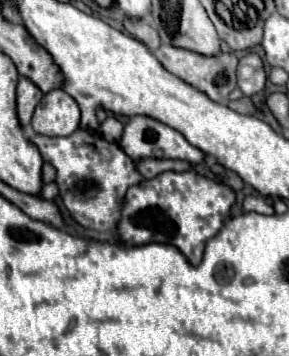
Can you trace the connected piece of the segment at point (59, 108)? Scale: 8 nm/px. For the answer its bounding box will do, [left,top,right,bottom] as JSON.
[32,89,80,137]

